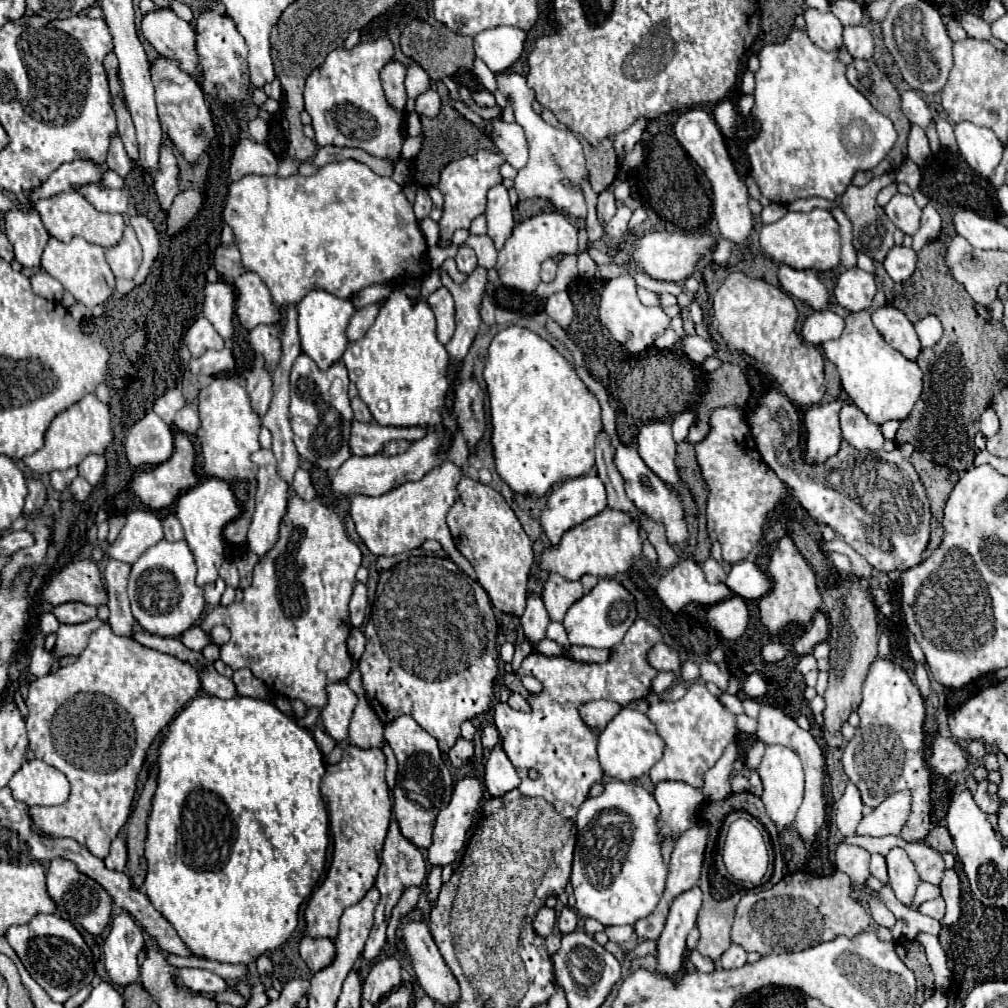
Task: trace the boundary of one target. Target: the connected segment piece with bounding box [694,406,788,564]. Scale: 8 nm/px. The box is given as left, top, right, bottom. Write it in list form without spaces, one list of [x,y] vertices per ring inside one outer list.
[[[728,406],[716,408],[710,416],[710,434],[700,444],[694,444],[694,450],[696,450],[696,458],[700,464],[702,476],[710,490],[708,508],[706,508],[708,530],[714,530],[718,534],[718,542],[722,546],[722,558],[726,564],[742,562],[750,554],[750,550],[756,546],[756,542],[762,538],[768,514],[782,500],[788,498],[788,490],[786,490],[784,482],[774,474],[774,470],[770,470],[770,466],[766,466],[766,462],[762,462],[762,456],[758,454],[756,442],[750,434],[750,426],[738,408],[728,408]]]

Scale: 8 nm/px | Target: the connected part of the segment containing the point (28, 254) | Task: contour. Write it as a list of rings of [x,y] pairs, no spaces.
[[[16,200],[18,208],[4,214],[6,222],[6,236],[14,246],[16,260],[24,268],[38,268],[40,256],[46,246],[50,234],[46,232],[40,216],[36,212],[22,212],[20,202]]]

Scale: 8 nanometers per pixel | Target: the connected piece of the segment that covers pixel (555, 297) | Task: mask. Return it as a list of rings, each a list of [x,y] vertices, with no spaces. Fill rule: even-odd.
[[[556,292],[546,302],[546,314],[556,320],[562,328],[568,328],[574,318],[574,306],[568,292]]]

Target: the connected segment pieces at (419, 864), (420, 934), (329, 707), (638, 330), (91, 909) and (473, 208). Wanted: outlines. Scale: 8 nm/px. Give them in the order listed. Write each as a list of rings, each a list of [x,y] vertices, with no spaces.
[[[392,818],[390,828],[388,828],[388,836],[386,836],[386,842],[384,842],[382,866],[380,866],[380,872],[378,872],[378,878],[376,878],[376,888],[380,890],[380,904],[378,904],[376,914],[374,914],[374,928],[372,928],[372,932],[366,940],[366,948],[364,948],[364,954],[362,954],[364,960],[372,962],[380,956],[384,940],[386,940],[386,926],[388,926],[392,908],[398,904],[398,900],[400,900],[400,896],[404,894],[406,888],[420,886],[424,880],[426,880],[426,860],[424,860],[422,852],[410,840],[406,840],[402,836],[402,832],[398,828],[398,822]]]
[[[408,922],[402,926],[402,940],[412,960],[418,984],[424,992],[438,1000],[442,1006],[450,1006],[458,1000],[460,988],[440,956],[434,938],[424,922]]]
[[[336,682],[326,686],[326,694],[328,694],[328,704],[322,710],[322,722],[326,732],[342,742],[348,738],[348,724],[354,712],[354,706],[358,702],[356,694],[348,688],[346,682]]]
[[[628,274],[626,276],[618,276],[608,280],[608,284],[604,286],[604,290],[600,292],[600,304],[598,304],[598,318],[600,322],[610,330],[612,338],[626,346],[630,352],[642,352],[646,348],[652,346],[654,338],[658,334],[662,334],[668,328],[668,314],[664,314],[662,308],[648,308],[644,306],[638,296],[636,296],[636,288],[630,290],[628,286]]]
[[[54,858],[50,862],[48,872],[46,872],[46,884],[48,884],[48,896],[56,904],[54,914],[58,914],[60,918],[70,920],[74,926],[82,926],[86,932],[90,932],[94,936],[102,934],[104,928],[110,924],[110,920],[112,920],[112,898],[108,896],[108,892],[98,882],[94,882],[92,878],[78,872],[74,862],[64,860],[64,858]]]
[[[476,150],[470,156],[464,156],[460,160],[450,162],[442,174],[440,174],[440,182],[438,188],[444,194],[444,212],[442,212],[442,220],[440,224],[440,238],[452,238],[452,234],[458,228],[470,228],[470,222],[484,214],[486,210],[486,194],[492,186],[502,184],[502,176],[500,176],[500,166],[504,164],[504,158],[496,152],[490,150]]]

